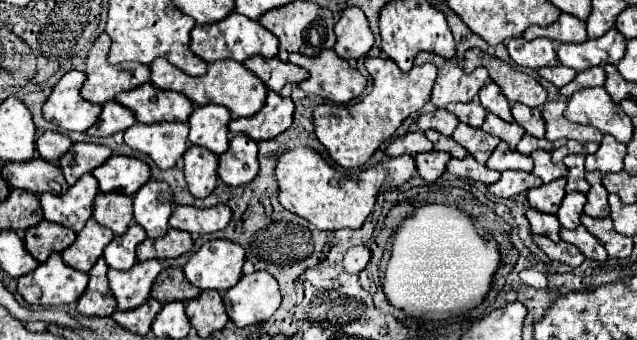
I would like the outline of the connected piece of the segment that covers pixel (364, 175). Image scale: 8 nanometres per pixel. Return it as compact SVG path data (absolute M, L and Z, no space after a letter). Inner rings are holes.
M297 147L283 153L275 167L277 177L277 199L279 203L313 223L317 229L335 231L335 229L359 229L367 215L373 211L377 193L385 187L399 187L403 185L415 171L415 161L411 155L401 157L385 157L379 165L361 171L359 175L345 175L339 169L325 163L325 159L307 147Z

